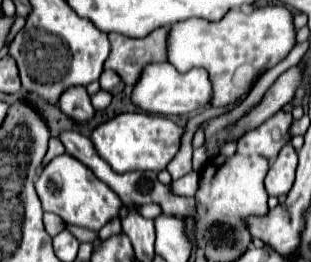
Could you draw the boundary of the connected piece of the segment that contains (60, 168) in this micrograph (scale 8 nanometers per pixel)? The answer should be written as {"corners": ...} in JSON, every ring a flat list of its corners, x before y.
{"corners":[[61,154,53,158,43,168,35,188,45,212,53,212,61,216,65,224,83,226,95,232,99,232,107,222,119,218,119,212,123,208,121,198,105,182,101,182,95,174,91,174,87,166,83,166,77,158,71,158,69,154]]}

